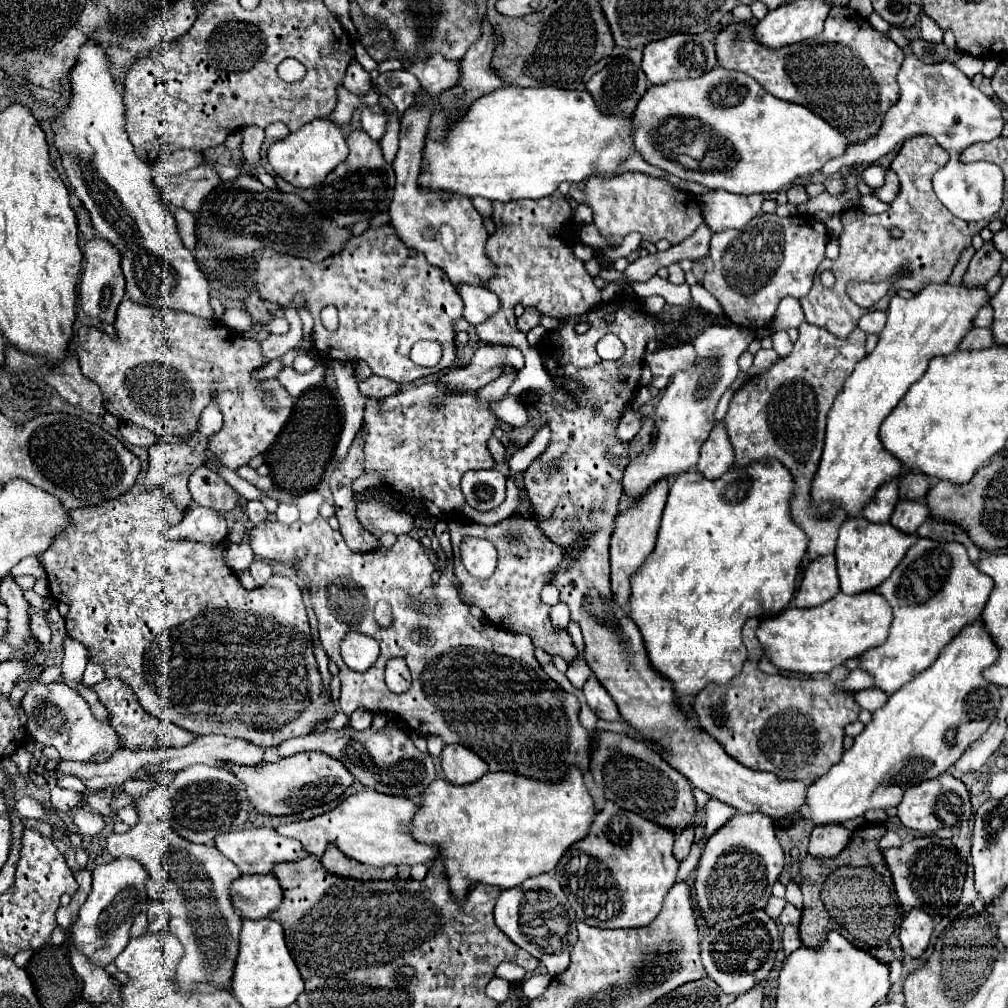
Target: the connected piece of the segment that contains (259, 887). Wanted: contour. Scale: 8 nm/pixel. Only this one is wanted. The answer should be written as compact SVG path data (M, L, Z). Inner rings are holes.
M240 875L230 885L230 897L242 919L264 919L280 903L280 885L272 875Z

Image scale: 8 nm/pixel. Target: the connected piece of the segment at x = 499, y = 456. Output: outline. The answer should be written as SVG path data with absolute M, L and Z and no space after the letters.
M490 437L490 439L488 439L488 451L492 453L492 459L494 459L496 463L504 463L504 459L506 459L506 449L504 449L504 445L502 445L496 437Z

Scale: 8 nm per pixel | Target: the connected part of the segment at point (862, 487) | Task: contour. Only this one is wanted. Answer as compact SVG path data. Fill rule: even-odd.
M932 283L912 299L892 297L888 321L876 349L856 365L828 413L824 453L810 487L812 505L816 505L820 517L828 517L836 507L842 509L848 519L858 517L874 493L902 473L902 463L882 447L878 429L910 385L926 373L930 359L958 349L964 333L972 329L974 315L986 301L986 289L968 289L948 283Z

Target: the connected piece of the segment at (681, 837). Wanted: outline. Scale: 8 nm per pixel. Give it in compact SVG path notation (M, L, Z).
M686 829L686 833L678 833L676 835L676 843L674 843L674 851L672 851L674 857L678 861L686 859L688 853L690 853L692 843L694 843L694 829Z

